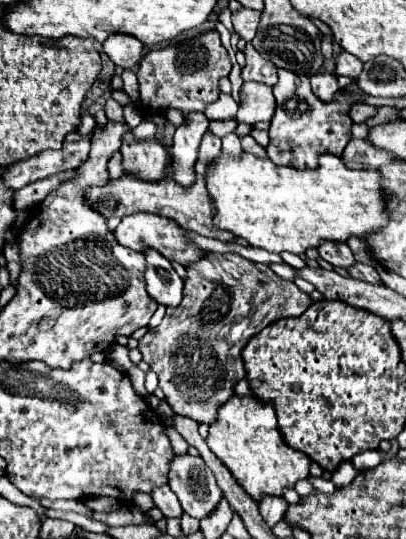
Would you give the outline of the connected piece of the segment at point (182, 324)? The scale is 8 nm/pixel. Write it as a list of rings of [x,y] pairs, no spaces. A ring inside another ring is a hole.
[[[208,252],[198,262],[192,262],[186,266],[186,278],[184,278],[184,298],[180,306],[166,308],[166,316],[162,324],[150,332],[146,332],[140,338],[140,352],[144,356],[144,362],[158,374],[160,388],[166,396],[166,402],[172,406],[172,410],[180,416],[188,416],[196,422],[212,424],[216,418],[218,406],[226,402],[234,394],[234,386],[238,380],[244,378],[244,360],[242,350],[246,342],[258,334],[264,326],[288,318],[288,316],[300,316],[308,306],[312,304],[310,296],[298,290],[298,286],[290,280],[282,280],[276,276],[270,266],[250,262],[238,254],[214,254]],[[242,320],[248,320],[246,332],[234,332],[234,326]]]

